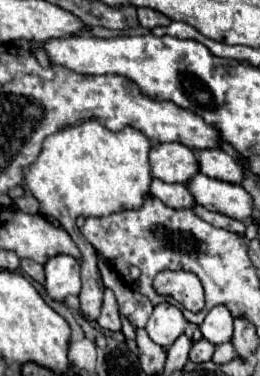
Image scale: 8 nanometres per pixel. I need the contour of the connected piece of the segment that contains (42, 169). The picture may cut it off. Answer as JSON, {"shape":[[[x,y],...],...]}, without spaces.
{"shape":[[[87,120],[77,126],[67,126],[43,142],[39,158],[25,170],[25,188],[39,202],[43,216],[53,216],[73,238],[81,250],[81,314],[87,320],[97,320],[103,304],[103,282],[97,270],[97,252],[83,240],[75,226],[79,214],[84,217],[103,217],[125,210],[139,208],[143,196],[149,192],[151,142],[133,128],[111,132],[97,120]]]}

